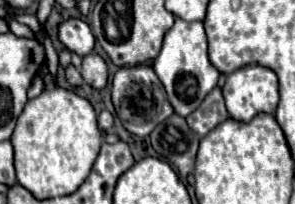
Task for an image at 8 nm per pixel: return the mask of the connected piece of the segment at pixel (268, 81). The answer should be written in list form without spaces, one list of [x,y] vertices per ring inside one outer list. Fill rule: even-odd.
[[[245,65],[227,75],[223,97],[233,119],[251,121],[257,113],[275,111],[279,103],[279,81],[273,69]]]

